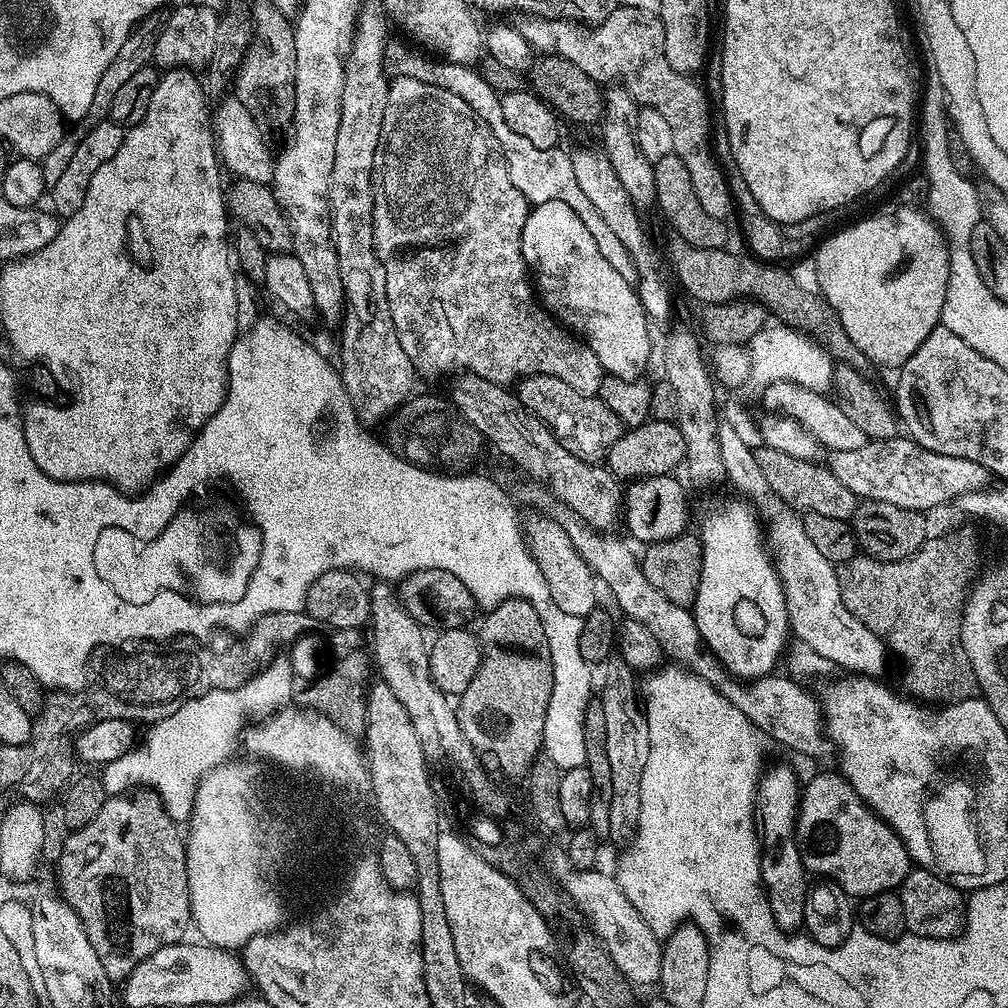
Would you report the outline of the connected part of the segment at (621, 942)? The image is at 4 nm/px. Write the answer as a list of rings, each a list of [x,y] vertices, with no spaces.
[[[563,847],[554,849],[552,856],[550,852],[550,860],[553,878],[560,883],[562,890],[566,890],[566,894],[570,894],[570,898],[574,898],[578,910],[582,910],[582,914],[603,942],[604,949],[608,951],[610,958],[614,958],[614,966],[622,970],[622,974],[633,986],[659,985],[662,966],[661,937],[656,936],[654,930],[646,926],[642,914],[634,910],[634,902],[626,898],[619,879],[615,875],[607,876],[601,870],[578,870],[570,862]]]

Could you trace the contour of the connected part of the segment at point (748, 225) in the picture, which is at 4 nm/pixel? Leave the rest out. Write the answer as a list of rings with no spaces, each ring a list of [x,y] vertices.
[[[723,130],[715,133],[714,151],[716,159],[720,161],[720,166],[727,175],[734,208],[738,216],[740,212],[740,232],[744,235],[745,242],[748,243],[747,251],[753,257],[765,262],[786,262],[784,260],[796,260],[799,256],[806,255],[808,251],[809,255],[819,245],[825,235],[824,227],[828,224],[827,215],[811,216],[802,222],[793,224],[774,222],[764,213],[762,206],[758,206],[758,202],[754,202],[754,194],[750,194],[750,186],[746,186],[746,178],[742,178],[742,174],[738,170],[738,162],[734,162],[734,154],[728,145],[728,136]]]

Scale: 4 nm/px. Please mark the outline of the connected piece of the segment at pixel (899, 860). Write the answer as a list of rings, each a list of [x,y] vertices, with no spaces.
[[[839,771],[820,772],[803,785],[796,841],[809,873],[829,876],[827,879],[849,898],[899,889],[914,867],[900,835],[864,803]]]

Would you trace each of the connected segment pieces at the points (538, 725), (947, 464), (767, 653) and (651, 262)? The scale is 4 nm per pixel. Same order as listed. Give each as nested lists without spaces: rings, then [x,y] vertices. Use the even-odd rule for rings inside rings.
[[[511,596],[509,600],[503,600],[496,608],[487,609],[484,621],[479,621],[478,639],[480,641],[481,659],[478,668],[478,674],[474,674],[474,678],[470,682],[470,686],[466,686],[466,690],[461,692],[458,697],[458,703],[455,705],[454,711],[458,718],[458,724],[464,724],[465,734],[476,740],[476,744],[480,749],[487,749],[487,752],[496,752],[495,756],[504,756],[509,765],[515,770],[520,771],[524,768],[524,764],[528,763],[528,757],[535,759],[541,755],[542,745],[544,743],[544,722],[546,720],[546,706],[550,702],[550,694],[556,687],[556,679],[552,673],[552,659],[550,658],[550,646],[546,642],[546,630],[542,618],[538,618],[538,610],[534,610],[534,606],[529,600],[524,600],[521,596]]]
[[[911,438],[869,440],[858,450],[831,453],[830,469],[861,501],[877,500],[927,513],[928,508],[959,501],[962,494],[989,487],[990,474],[976,462],[926,450]]]
[[[740,499],[742,500],[724,500],[721,504],[714,505],[705,514],[700,528],[698,527],[702,546],[702,574],[698,582],[696,601],[692,603],[690,611],[700,631],[703,647],[711,652],[733,677],[757,678],[769,675],[779,660],[781,663],[786,652],[784,643],[788,636],[790,640],[790,623],[784,586],[780,581],[777,565],[770,555],[761,517],[747,499]]]
[[[573,151],[571,158],[579,188],[585,192],[586,199],[593,204],[594,210],[598,210],[598,214],[606,221],[606,227],[622,241],[622,246],[626,246],[626,250],[634,262],[634,270],[636,271],[634,287],[640,296],[644,311],[653,321],[666,319],[672,312],[673,285],[662,267],[662,256],[657,245],[656,248],[652,245],[652,240],[648,237],[643,222],[640,221],[641,213],[630,198],[630,194],[626,194],[626,186],[622,186],[622,182],[618,182],[618,174],[614,174],[614,166],[610,166],[603,151]],[[663,271],[666,277],[664,277]],[[667,279],[670,285],[668,285]]]

